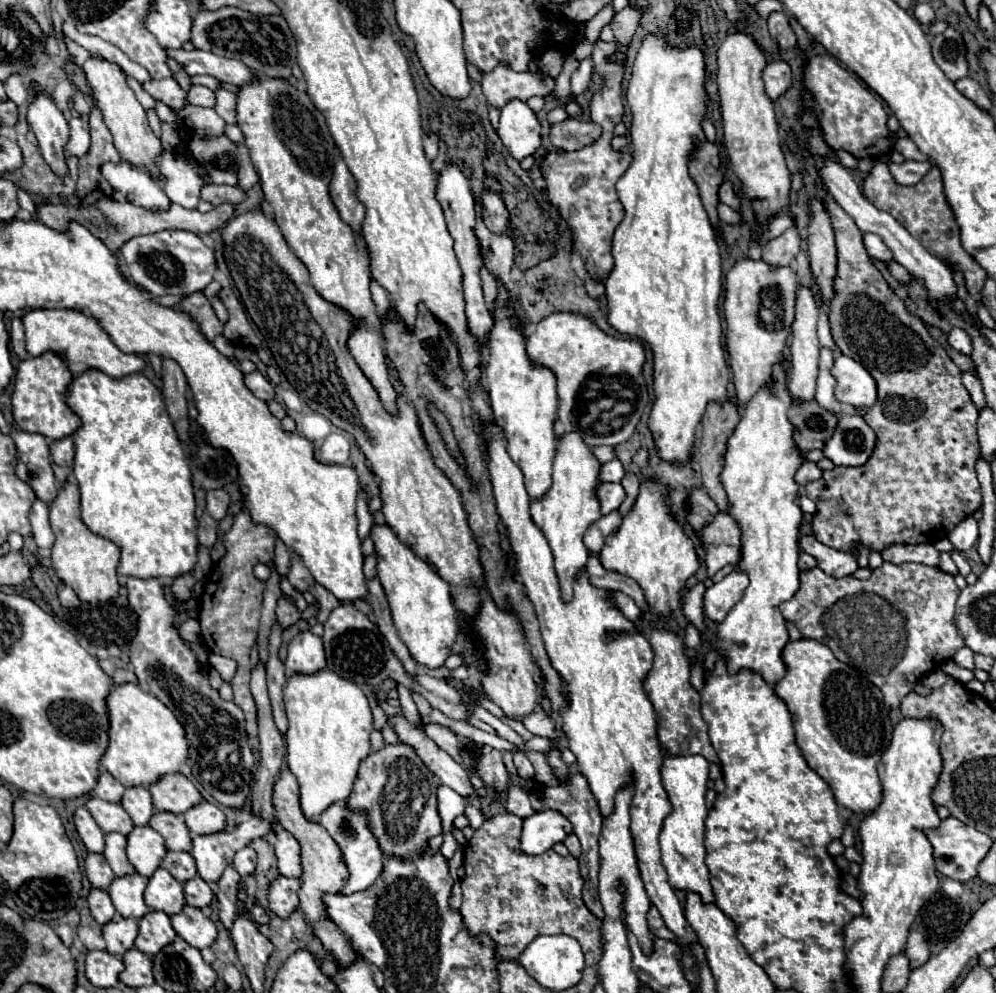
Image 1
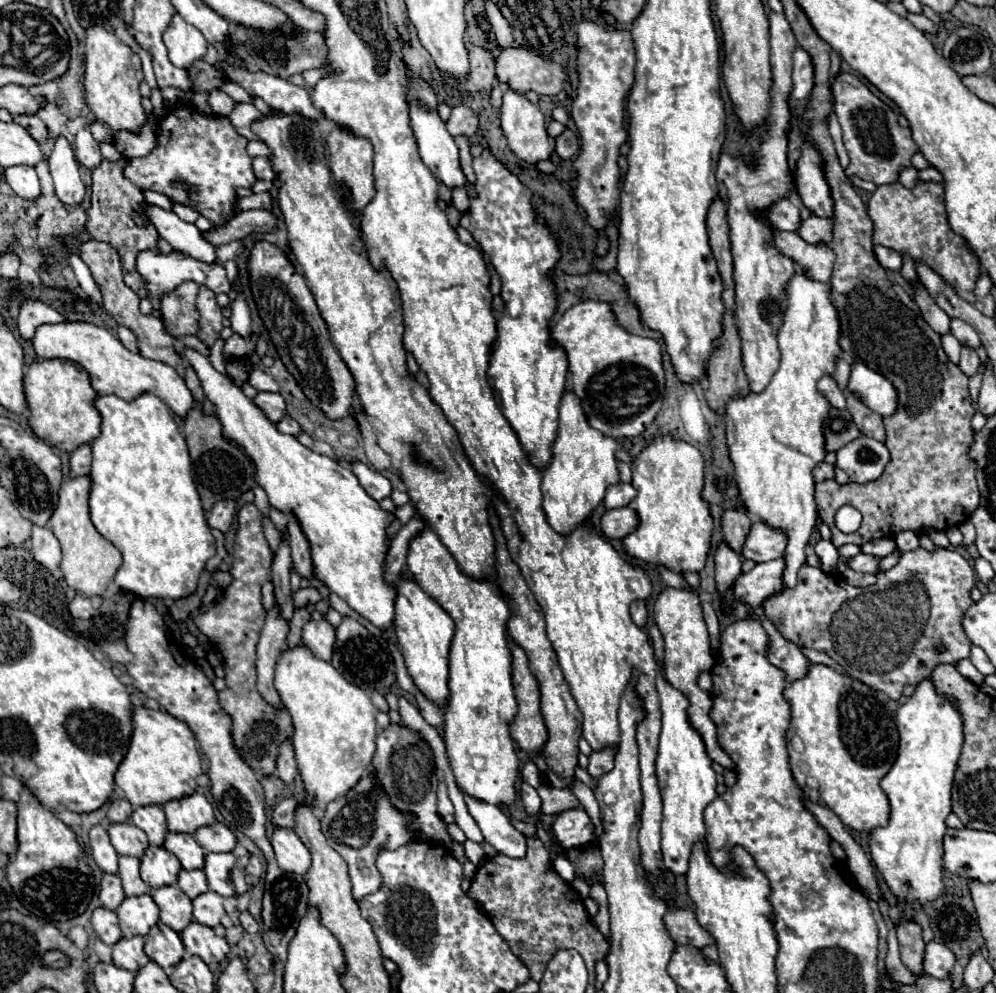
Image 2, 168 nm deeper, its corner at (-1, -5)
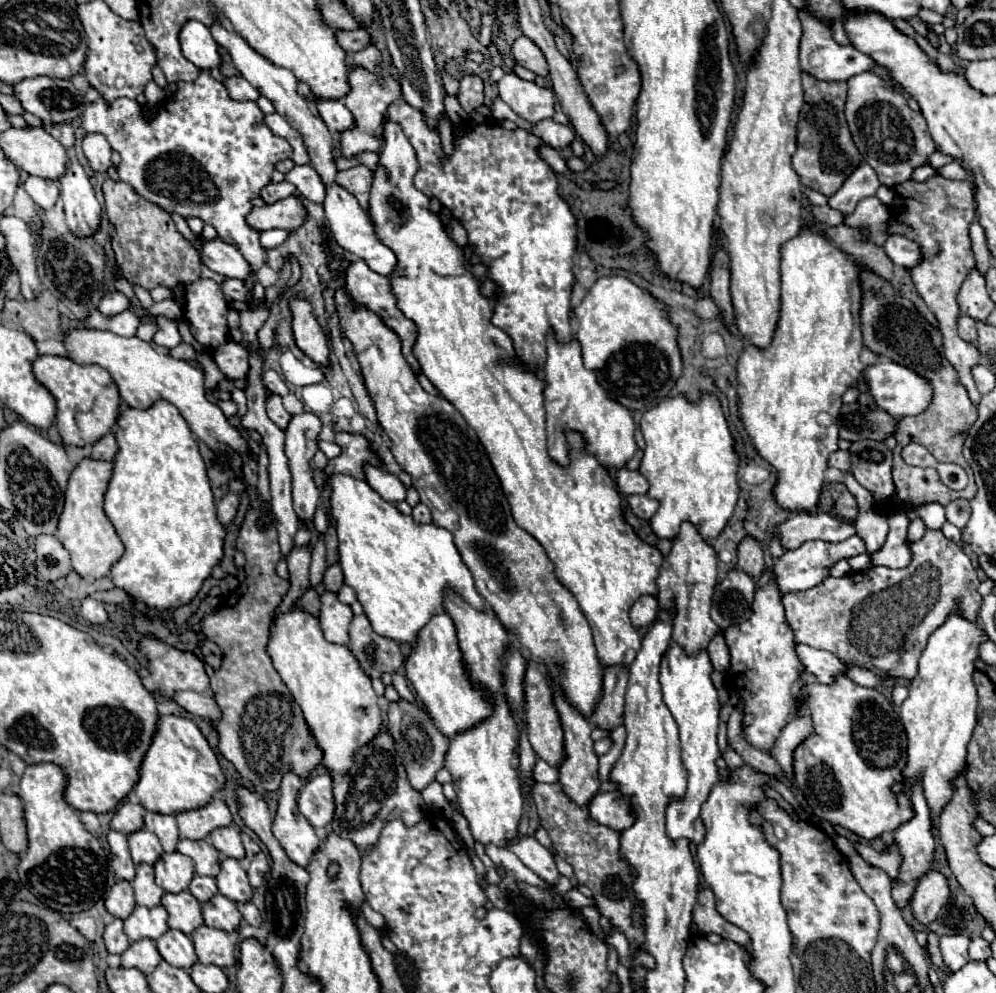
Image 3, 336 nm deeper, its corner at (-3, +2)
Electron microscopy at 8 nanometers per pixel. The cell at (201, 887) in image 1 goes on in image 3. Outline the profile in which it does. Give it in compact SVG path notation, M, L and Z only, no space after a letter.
M216 894L212 900L202 904L202 914L204 914L206 926L218 928L224 932L238 930L238 926L242 922L242 914L238 912L236 904L222 894Z

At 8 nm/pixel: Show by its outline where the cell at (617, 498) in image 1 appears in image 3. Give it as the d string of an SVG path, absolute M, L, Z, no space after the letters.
M628 468L618 470L616 484L618 484L618 490L622 494L626 494L626 496L630 496L630 494L646 494L648 488L650 488L648 480L638 470L628 470Z

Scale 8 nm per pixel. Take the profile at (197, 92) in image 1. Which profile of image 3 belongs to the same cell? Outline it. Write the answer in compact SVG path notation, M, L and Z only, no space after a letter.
M234 76L234 78L226 78L226 88L230 92L230 96L234 96L234 100L252 100L256 102L262 94L256 86L252 86L244 76Z

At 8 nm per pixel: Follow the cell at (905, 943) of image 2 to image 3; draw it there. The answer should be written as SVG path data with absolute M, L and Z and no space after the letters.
M932 870L922 878L922 884L918 884L918 892L914 892L914 900L910 906L914 916L922 924L930 924L938 916L940 908L948 902L948 898L950 888L946 876L938 870Z

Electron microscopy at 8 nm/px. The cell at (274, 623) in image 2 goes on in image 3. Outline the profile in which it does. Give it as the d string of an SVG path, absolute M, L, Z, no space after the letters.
M304 544L304 546L294 546L290 550L290 554L286 556L288 570L290 570L290 590L282 598L282 602L280 602L280 606L278 606L276 612L286 612L286 610L294 608L298 604L298 600L302 598L304 590L308 588L308 584L310 584L308 582L310 554L312 554L310 544Z

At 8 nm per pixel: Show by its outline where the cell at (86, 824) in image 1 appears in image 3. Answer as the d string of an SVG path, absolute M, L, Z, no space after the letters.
M108 832L106 836L108 844L110 844L110 862L112 868L116 872L118 878L132 882L136 876L136 866L130 860L130 852L128 852L128 836L122 832Z

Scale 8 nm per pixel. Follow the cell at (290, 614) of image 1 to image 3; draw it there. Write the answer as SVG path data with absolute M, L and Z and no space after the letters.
M340 564L328 566L328 570L324 574L324 586L330 592L338 592L344 586L344 574L342 574L342 566Z

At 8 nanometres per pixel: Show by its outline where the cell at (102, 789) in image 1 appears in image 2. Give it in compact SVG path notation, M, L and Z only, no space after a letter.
M114 799L108 807L108 821L118 823L118 821L128 821L128 815L132 815L132 805L128 799Z

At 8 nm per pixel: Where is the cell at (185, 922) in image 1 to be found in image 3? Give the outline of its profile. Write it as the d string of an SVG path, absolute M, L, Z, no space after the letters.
M200 926L194 934L194 948L196 956L202 964L214 964L220 968L228 968L236 964L236 946L232 944L230 936L222 930Z

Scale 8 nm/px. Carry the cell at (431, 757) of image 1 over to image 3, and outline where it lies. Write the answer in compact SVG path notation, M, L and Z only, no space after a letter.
M518 836L508 844L508 850L512 850L532 872L536 872L544 882L550 886L556 886L560 880L560 872L556 870L552 854L532 836Z

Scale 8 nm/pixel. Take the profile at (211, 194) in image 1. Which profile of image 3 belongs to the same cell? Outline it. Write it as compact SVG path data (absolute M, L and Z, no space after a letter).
M280 182L280 184L268 184L266 188L262 188L262 200L264 202L268 202L268 204L274 204L274 202L278 202L278 200L282 200L282 198L288 198L288 196L292 196L292 194L296 194L298 190L296 190L296 186L294 184L290 184L290 182Z

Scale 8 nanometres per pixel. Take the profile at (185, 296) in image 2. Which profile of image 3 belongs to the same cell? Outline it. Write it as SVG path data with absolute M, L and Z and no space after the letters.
M104 182L104 200L106 200L106 214L116 228L112 236L112 248L116 254L116 262L130 284L138 284L146 290L156 286L174 288L176 284L184 282L190 284L200 278L200 254L194 246L176 230L168 212L142 200L126 182Z

